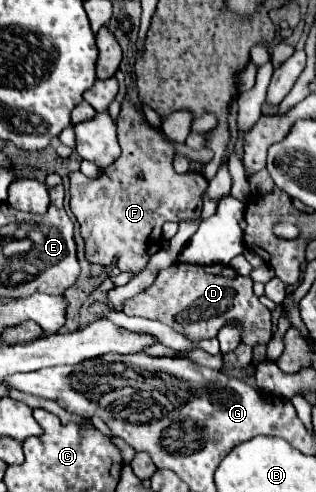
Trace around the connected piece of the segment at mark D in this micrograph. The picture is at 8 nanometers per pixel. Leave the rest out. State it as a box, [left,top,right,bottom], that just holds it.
[124,263,272,347]

